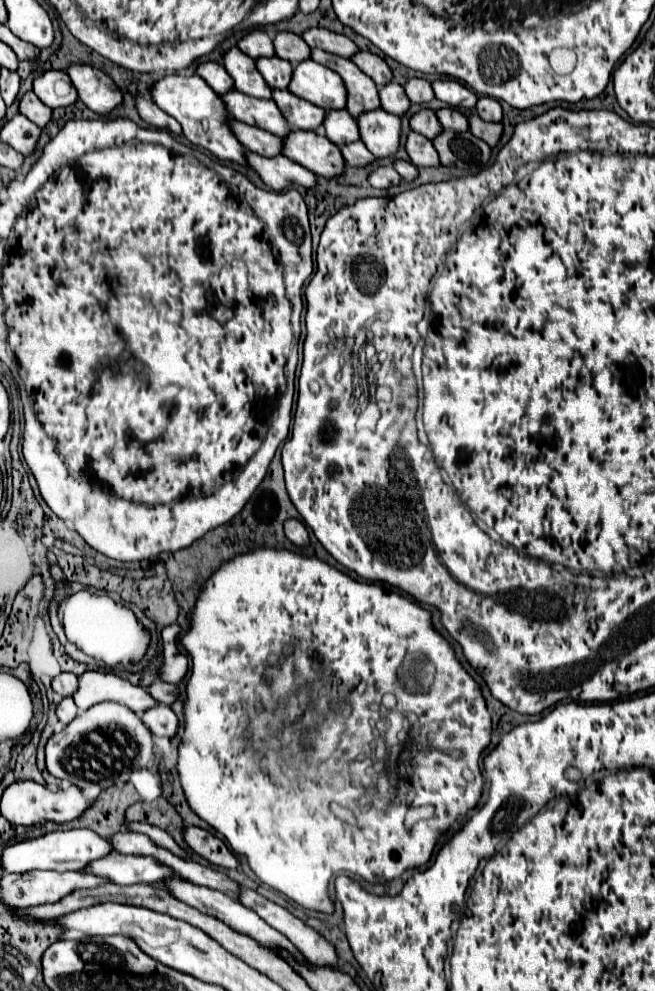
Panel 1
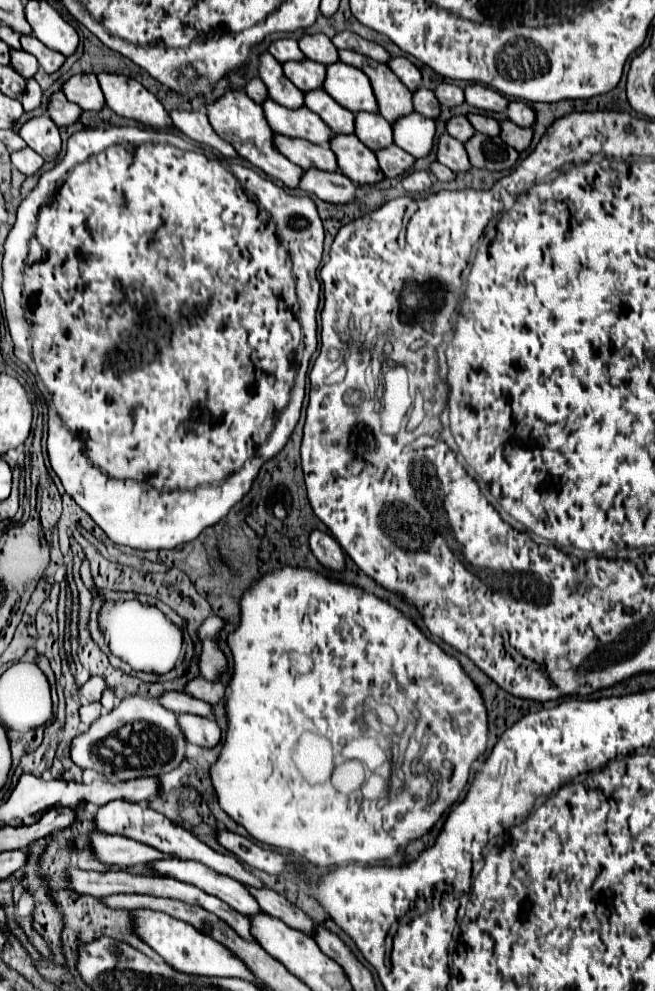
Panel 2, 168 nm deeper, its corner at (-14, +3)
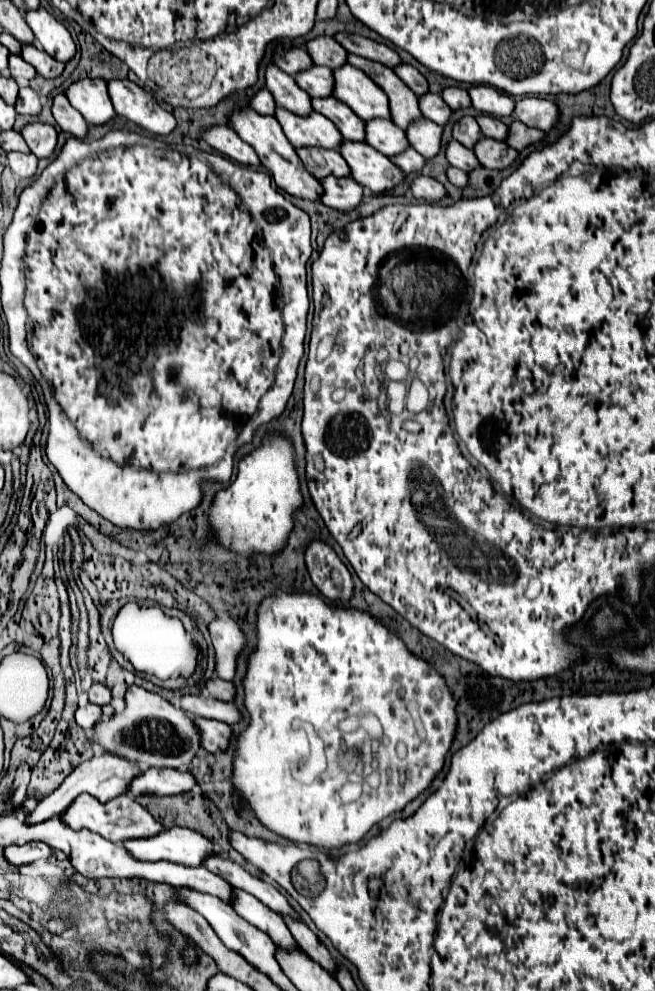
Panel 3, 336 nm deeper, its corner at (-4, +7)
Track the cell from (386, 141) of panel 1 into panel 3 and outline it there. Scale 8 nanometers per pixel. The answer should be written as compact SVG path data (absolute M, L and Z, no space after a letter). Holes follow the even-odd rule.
M420 117L420 121L414 121L412 127L406 131L410 147L414 147L422 157L430 159L440 151L440 137L442 137L442 127L436 125L434 121L428 121Z

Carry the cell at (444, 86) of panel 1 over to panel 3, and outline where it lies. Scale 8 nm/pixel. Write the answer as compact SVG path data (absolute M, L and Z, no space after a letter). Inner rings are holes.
M472 85L468 89L472 107L478 109L480 113L490 113L496 117L506 117L512 115L514 109L514 99L488 87L488 85Z

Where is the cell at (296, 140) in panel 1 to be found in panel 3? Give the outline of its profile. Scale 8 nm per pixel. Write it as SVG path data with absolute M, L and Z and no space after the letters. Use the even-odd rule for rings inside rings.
M342 141L340 155L348 163L352 179L372 193L384 193L404 179L404 173L386 155L362 141Z

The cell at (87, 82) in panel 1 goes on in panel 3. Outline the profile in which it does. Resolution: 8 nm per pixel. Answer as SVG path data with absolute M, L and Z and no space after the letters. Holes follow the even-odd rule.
M128 79L108 81L108 95L114 111L154 135L168 135L176 127L172 113L164 111L152 93Z

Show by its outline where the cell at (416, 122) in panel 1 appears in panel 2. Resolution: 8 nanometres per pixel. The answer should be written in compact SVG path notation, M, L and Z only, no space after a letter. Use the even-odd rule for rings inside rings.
M456 115L456 117L452 117L452 119L448 121L446 129L448 129L448 133L450 133L452 137L456 137L456 139L462 141L462 143L466 143L466 141L476 133L474 127L472 127L472 123L470 123L464 115Z

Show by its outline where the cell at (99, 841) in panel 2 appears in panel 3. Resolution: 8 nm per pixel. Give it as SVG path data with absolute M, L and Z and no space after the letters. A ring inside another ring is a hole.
M172 827L166 829L164 833L158 833L156 837L124 841L124 849L128 849L128 853L132 853L132 857L136 857L138 861L172 861L180 865L202 865L204 857L212 853L212 843L206 837L198 835L196 831Z

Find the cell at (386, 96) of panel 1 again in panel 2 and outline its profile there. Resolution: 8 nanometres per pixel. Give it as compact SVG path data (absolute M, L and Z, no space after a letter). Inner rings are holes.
M418 89L414 93L414 109L430 119L438 119L440 117L440 103L436 99L436 95L430 89Z

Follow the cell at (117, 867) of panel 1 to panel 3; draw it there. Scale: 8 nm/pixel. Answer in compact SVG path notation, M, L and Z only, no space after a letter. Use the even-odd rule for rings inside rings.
M234 887L234 893L236 893L236 901L232 901L232 909L242 919L246 919L248 923L252 923L260 931L268 933L270 939L276 945L280 945L284 949L294 949L296 947L296 941L288 933L288 927L286 927L286 923L282 921L280 915L276 915L272 909L264 907L256 897L252 897L250 893L244 893L242 889Z

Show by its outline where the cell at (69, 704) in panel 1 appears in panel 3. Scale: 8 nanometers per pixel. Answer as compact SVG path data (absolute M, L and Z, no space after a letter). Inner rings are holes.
M94 703L76 709L76 723L86 731L90 731L98 719L100 719L100 707Z

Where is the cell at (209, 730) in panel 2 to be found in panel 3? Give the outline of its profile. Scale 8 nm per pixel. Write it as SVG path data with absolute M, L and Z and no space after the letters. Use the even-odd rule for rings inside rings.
M196 717L194 725L196 725L196 729L200 729L200 745L208 753L224 751L228 747L230 725L220 723L216 719L204 719L204 717Z

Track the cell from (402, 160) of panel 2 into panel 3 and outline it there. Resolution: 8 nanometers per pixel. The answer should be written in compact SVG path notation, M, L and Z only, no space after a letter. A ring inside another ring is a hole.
M412 147L404 149L404 153L398 153L396 157L390 157L390 161L392 161L396 167L400 167L404 173L420 171L420 169L424 167L424 163L426 163L426 159L424 159L420 153L416 153Z

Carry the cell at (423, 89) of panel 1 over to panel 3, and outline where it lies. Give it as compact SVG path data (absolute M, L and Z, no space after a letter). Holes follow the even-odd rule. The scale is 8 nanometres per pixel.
M446 87L440 97L444 99L444 103L450 107L450 109L460 109L460 107L470 107L470 97L466 93L466 89L460 89L460 87Z

